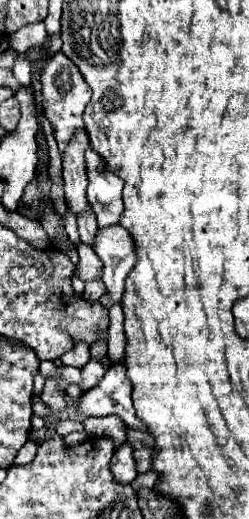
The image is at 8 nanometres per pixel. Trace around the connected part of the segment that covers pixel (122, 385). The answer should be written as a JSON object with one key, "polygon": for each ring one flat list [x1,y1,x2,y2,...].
{"polygon":[[111,365,103,381,79,397,75,411,81,417,81,421,89,417,117,415,127,425,133,425,133,429,145,431,145,425,141,425,141,421,133,417,131,385,129,385,129,379,125,377,123,365]]}

